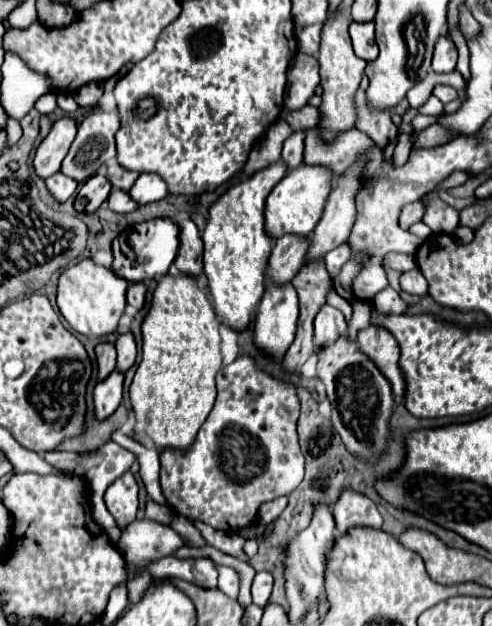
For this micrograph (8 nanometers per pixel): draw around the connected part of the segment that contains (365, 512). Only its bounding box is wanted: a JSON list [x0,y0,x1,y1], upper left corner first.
[333,491,381,537]

